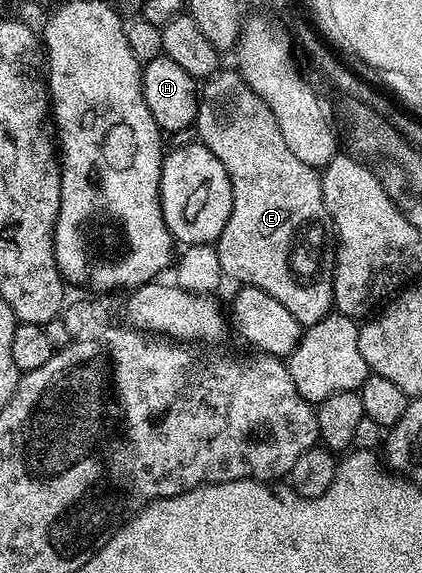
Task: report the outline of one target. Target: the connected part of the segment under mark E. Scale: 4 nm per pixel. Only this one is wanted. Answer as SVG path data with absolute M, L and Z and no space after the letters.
M220 68L202 83L194 128L198 141L209 148L217 160L221 160L231 181L233 208L217 243L222 273L228 279L236 278L236 283L269 292L273 300L281 300L281 304L297 316L300 326L306 328L317 324L326 314L332 313L335 300L333 272L336 241L331 217L325 208L320 171L293 156L292 149L281 136L273 112L245 82L238 69Z

